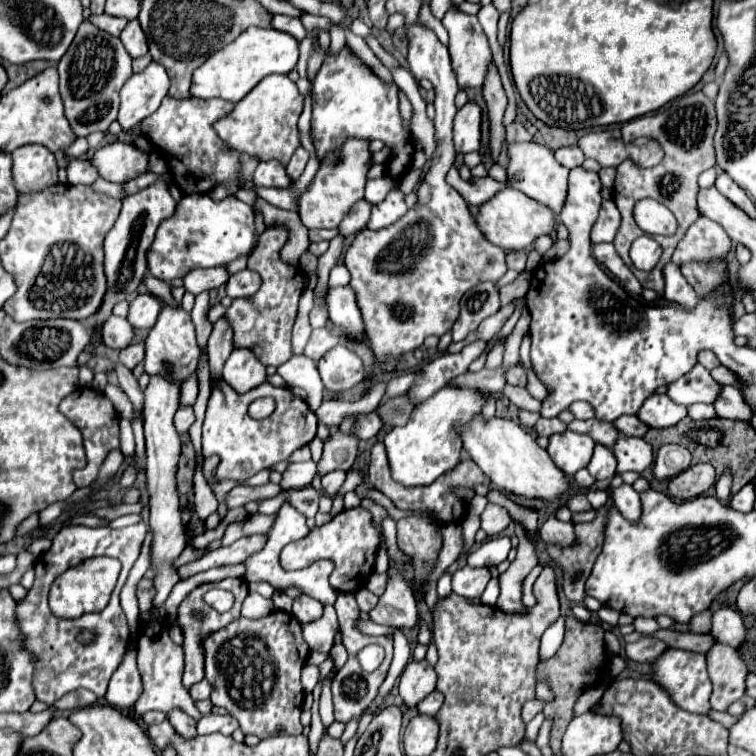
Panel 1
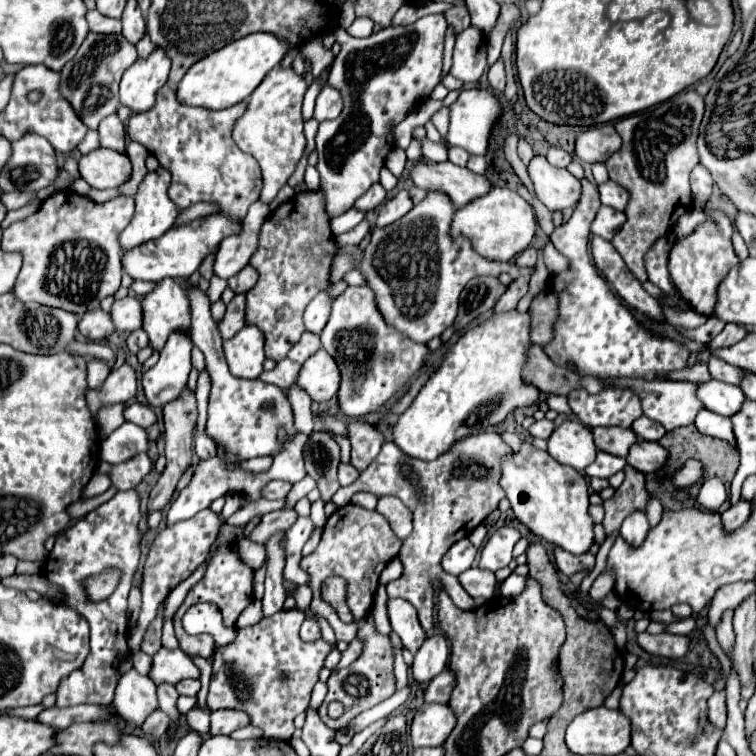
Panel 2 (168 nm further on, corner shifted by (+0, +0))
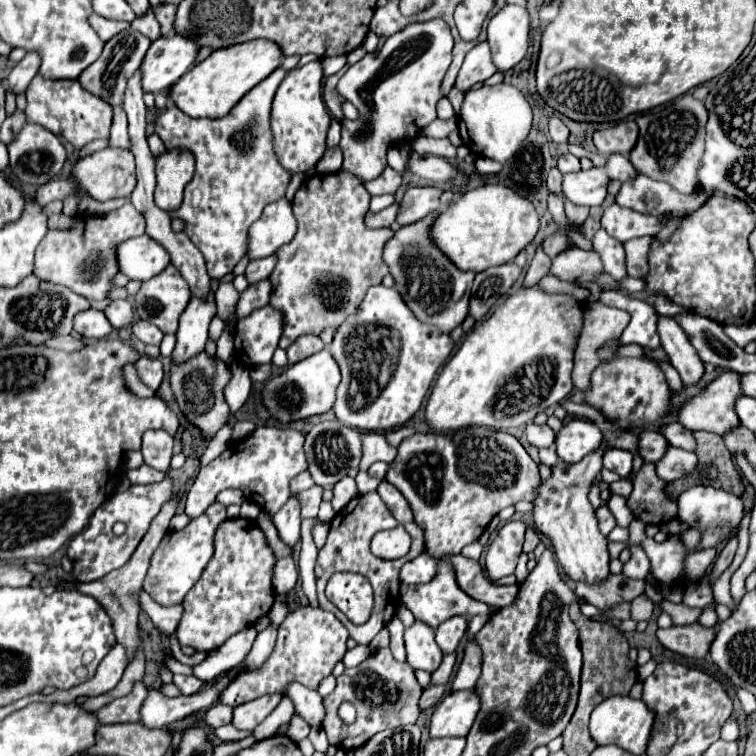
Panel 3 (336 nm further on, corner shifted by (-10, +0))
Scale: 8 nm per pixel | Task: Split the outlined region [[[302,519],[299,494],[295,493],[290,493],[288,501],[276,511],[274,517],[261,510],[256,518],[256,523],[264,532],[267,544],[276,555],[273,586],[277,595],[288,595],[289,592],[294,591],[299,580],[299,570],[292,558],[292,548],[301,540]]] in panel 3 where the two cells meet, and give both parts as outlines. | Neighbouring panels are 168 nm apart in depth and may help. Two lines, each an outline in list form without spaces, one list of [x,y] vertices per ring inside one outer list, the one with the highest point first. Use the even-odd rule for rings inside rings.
[[[290,493],[288,501],[272,517],[277,533],[285,545],[293,548],[301,540],[301,505],[299,494]]]
[[[261,510],[260,514],[258,514],[256,523],[264,532],[267,544],[270,545],[274,555],[276,555],[277,563],[273,572],[275,593],[277,595],[288,595],[289,592],[294,591],[295,586],[297,586],[297,580],[299,580],[299,570],[294,563],[294,558],[292,558],[293,549],[281,541],[272,517],[264,510]]]

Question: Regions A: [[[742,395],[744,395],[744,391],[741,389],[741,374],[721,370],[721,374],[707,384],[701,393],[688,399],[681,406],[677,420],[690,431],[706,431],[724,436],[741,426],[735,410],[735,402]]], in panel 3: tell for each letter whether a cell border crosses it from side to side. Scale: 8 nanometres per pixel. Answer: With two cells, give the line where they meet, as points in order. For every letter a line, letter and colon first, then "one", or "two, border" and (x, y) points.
A: one

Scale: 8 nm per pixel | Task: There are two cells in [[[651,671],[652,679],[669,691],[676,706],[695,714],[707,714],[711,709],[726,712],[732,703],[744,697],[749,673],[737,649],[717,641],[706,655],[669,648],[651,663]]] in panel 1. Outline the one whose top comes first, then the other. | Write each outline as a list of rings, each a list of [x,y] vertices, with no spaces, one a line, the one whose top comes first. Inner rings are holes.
[[[715,642],[705,655],[708,675],[713,690],[709,700],[711,709],[726,712],[732,703],[746,693],[746,676],[749,671],[745,659],[736,648]]]
[[[669,648],[654,663],[651,663],[652,679],[668,690],[674,704],[695,714],[707,714],[711,710],[710,698],[713,690],[707,670],[705,654]]]

